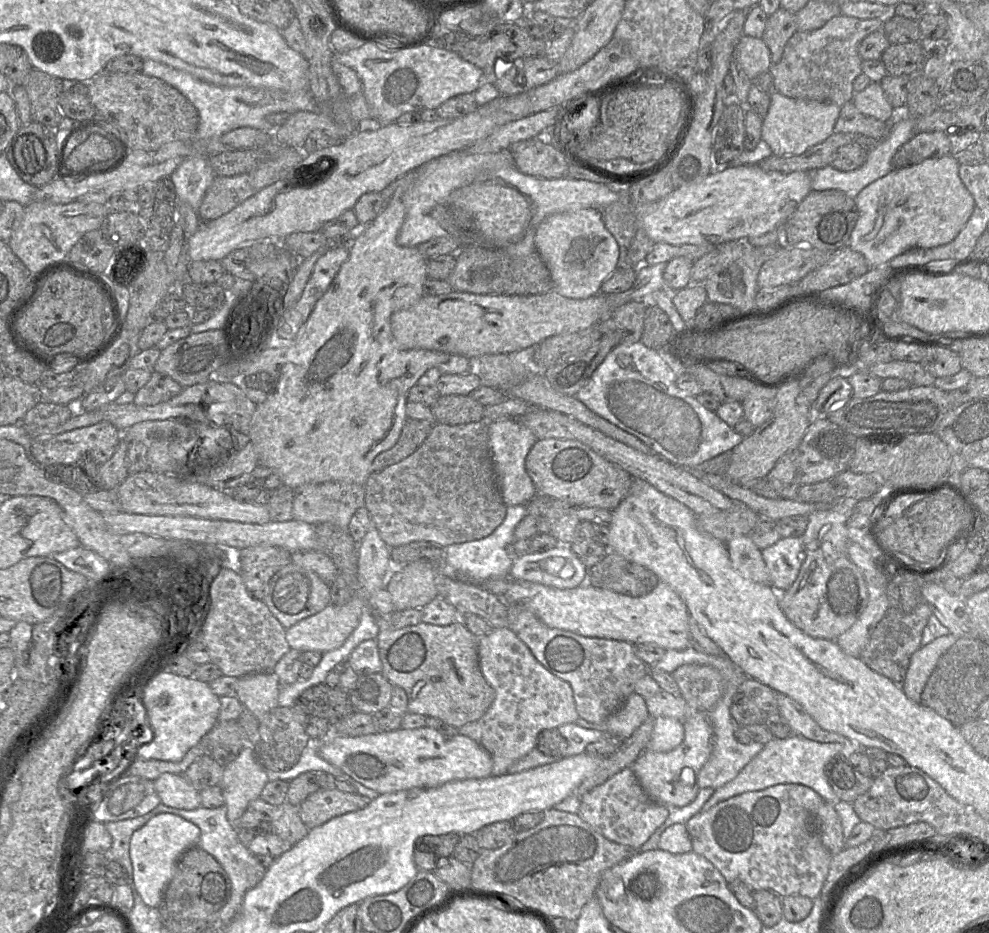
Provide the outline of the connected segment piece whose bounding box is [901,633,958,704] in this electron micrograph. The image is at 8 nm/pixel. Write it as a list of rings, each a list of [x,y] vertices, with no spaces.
[[[952,633],[940,636],[913,653],[905,680],[901,685],[906,696],[913,702],[921,704],[922,691],[938,660],[957,639]]]

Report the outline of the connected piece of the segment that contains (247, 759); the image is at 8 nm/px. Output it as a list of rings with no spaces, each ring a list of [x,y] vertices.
[[[244,746],[237,758],[224,767],[220,788],[224,795],[227,818],[236,824],[251,801],[260,797],[269,782],[267,771],[256,759],[252,746]]]

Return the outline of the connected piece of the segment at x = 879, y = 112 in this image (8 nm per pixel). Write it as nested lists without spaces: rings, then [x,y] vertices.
[[[871,81],[864,90],[854,93],[852,101],[861,113],[883,122],[891,122],[897,114],[876,82]]]

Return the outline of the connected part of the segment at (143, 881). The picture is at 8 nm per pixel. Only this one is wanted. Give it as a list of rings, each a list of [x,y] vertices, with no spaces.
[[[170,813],[157,814],[132,834],[129,855],[134,883],[146,905],[159,907],[166,887],[173,878],[178,859],[186,850],[198,845],[200,834],[198,826]]]

